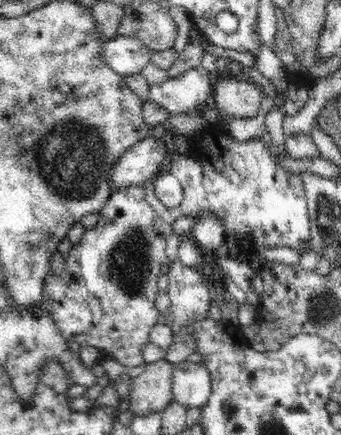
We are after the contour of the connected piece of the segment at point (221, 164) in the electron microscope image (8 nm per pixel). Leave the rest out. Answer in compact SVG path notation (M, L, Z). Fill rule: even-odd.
M203 125L193 134L200 137L199 141L193 142L193 151L185 155L171 149L163 167L180 181L183 188L181 203L169 208L157 199L153 180L144 185L146 199L167 223L173 224L179 217L206 211L206 220L219 216L219 222L225 226L225 237L236 239L242 257L252 251L255 243L266 248L291 247L301 255L313 252L308 250L311 218L299 174L285 171L260 137L235 141L225 131Z

